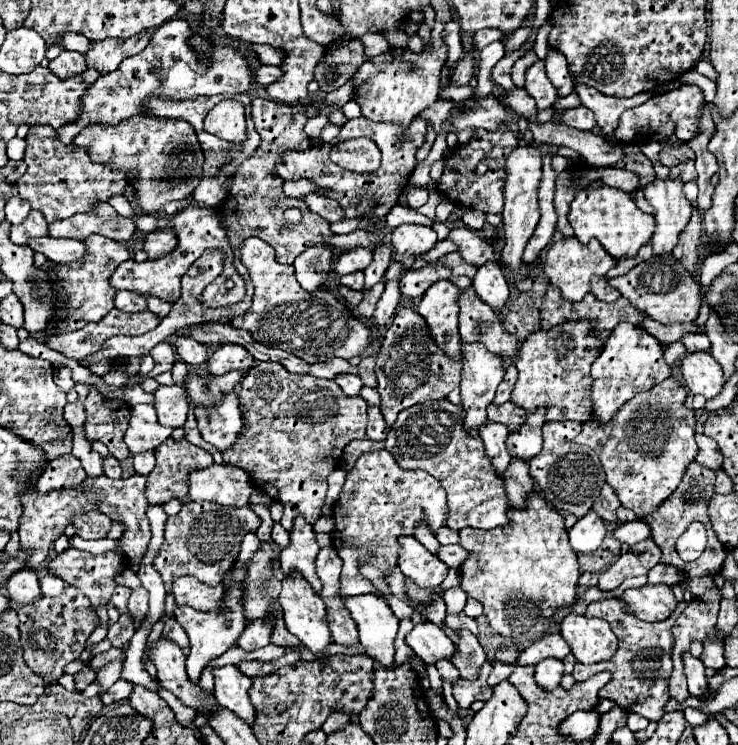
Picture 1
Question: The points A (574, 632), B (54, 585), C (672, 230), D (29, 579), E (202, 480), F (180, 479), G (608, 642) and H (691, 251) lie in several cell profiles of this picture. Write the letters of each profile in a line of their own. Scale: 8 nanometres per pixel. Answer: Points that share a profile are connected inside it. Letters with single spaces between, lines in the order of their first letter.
A G
B
C
D
E
F
H

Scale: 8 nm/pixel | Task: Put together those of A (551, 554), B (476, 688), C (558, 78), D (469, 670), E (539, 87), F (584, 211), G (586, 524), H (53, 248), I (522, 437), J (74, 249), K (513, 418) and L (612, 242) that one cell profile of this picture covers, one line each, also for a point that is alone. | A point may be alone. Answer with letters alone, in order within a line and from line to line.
A
B
C
D
E
F L
G
H J
I
K

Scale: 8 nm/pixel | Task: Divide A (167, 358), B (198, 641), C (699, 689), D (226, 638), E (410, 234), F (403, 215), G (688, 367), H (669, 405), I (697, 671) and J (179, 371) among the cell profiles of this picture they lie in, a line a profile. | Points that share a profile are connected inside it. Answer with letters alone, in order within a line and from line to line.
A
B D
C I
E
F
G
H
J

